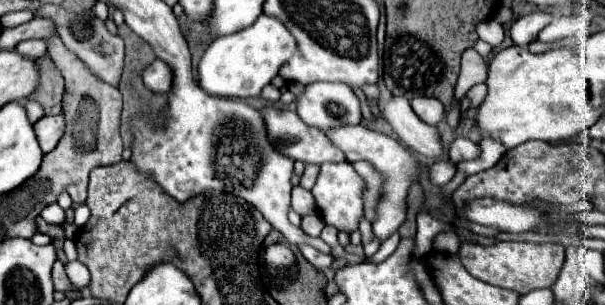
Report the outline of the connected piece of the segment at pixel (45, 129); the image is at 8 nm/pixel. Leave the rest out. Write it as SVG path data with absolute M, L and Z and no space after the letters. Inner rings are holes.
M55 115L55 117L41 117L33 127L35 127L35 135L37 135L37 141L39 141L41 151L47 153L47 151L55 149L57 141L61 139L65 121L63 121L61 115Z

